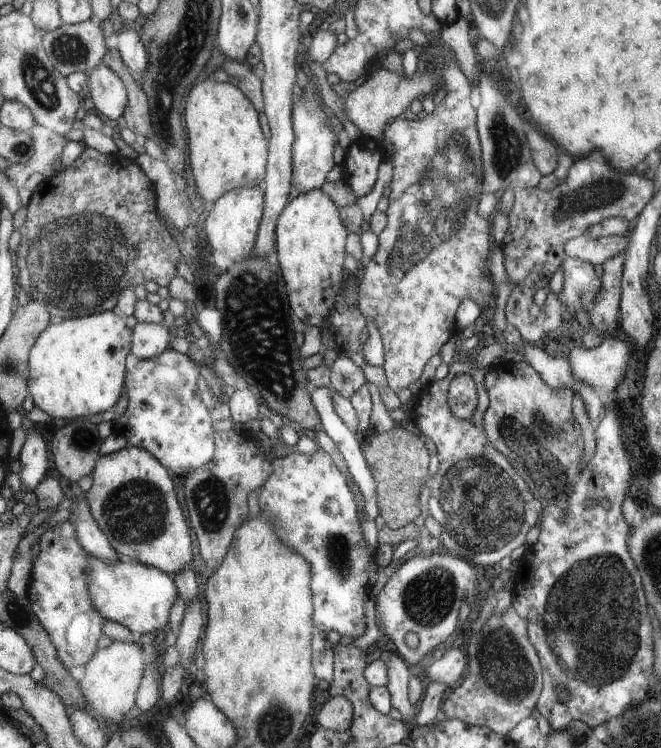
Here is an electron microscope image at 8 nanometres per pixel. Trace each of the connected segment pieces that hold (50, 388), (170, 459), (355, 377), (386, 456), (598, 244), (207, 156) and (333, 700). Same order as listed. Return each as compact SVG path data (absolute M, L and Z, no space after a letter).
M114 310L50 325L31 354L31 395L37 406L51 417L64 420L111 411L124 390L124 364L133 337L134 330Z
M172 347L162 354L139 360L128 372L128 406L123 416L113 419L113 432L124 436L128 447L147 450L159 459L172 476L186 478L214 460L212 414L198 394L196 364Z
M339 356L334 362L331 372L333 374L330 382L331 390L348 399L368 383L364 372L350 359L350 356Z
M401 423L387 432L374 433L374 440L362 445L362 452L376 481L377 506L385 524L391 529L399 529L412 523L416 516L420 516L418 494L428 476L430 454L426 444L420 436L406 431Z
M582 233L572 238L565 246L566 256L590 262L590 264L603 264L608 258L614 258L619 252L625 251L628 246L629 234L612 235L592 238Z
M210 74L208 78L203 76L188 94L183 114L190 167L197 190L204 200L214 203L230 190L264 183L268 142L262 134L258 112L241 88L228 82L216 82Z
M345 696L330 697L318 712L320 728L344 732L354 724L354 704Z

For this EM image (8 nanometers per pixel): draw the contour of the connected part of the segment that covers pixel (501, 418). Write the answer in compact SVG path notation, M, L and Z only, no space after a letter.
M497 362L489 367L486 375L490 402L483 414L483 424L490 443L509 460L526 489L541 498L544 507L560 498L556 504L566 510L568 502L564 496L572 486L572 478L580 472L578 460L582 458L578 452L580 434L572 416L572 389L548 386L539 371L527 362Z

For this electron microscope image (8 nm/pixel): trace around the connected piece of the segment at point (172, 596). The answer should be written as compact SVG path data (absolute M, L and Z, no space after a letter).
M91 554L92 602L102 612L106 621L124 625L130 632L141 636L158 628L168 628L168 616L172 604L179 595L178 584L173 576L156 567L120 558L106 562Z

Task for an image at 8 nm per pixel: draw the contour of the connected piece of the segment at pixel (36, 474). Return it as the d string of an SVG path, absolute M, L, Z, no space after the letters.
M32 430L25 443L19 460L23 470L20 473L22 483L28 492L36 492L43 480L49 477L50 470L50 446L46 438Z

